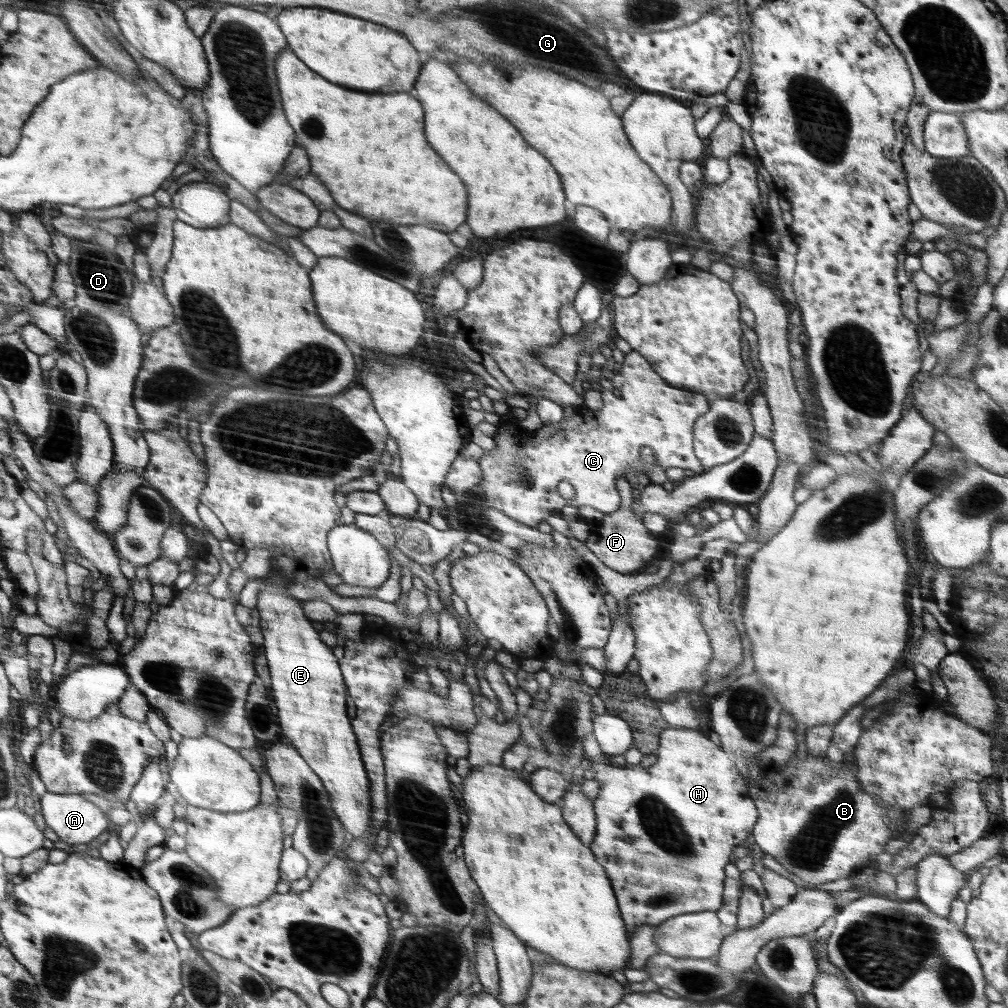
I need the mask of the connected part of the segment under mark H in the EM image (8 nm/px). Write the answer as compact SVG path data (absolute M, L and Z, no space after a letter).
M668 726L660 734L660 743L658 747L658 760L650 767L640 768L640 766L632 766L632 768L622 768L622 766L611 765L609 756L601 749L601 745L594 738L592 733L588 733L583 740L584 752L588 760L592 762L594 770L594 779L599 782L600 790L598 796L593 802L594 811L596 811L596 835L594 835L593 844L588 846L598 860L602 860L602 864L606 864L606 872L610 872L610 880L614 880L614 888L618 888L618 904L623 920L625 921L627 932L630 937L633 930L642 925L658 926L665 920L674 916L702 911L717 911L724 906L724 890L727 883L724 881L724 864L728 864L728 858L734 850L734 846L738 846L740 842L746 840L746 832L752 832L754 820L760 820L760 814L754 810L754 801L748 796L748 788L742 780L742 776L738 776L735 762L732 762L724 750L720 750L714 742L710 742L706 736L702 736L700 731L689 728L674 728Z

